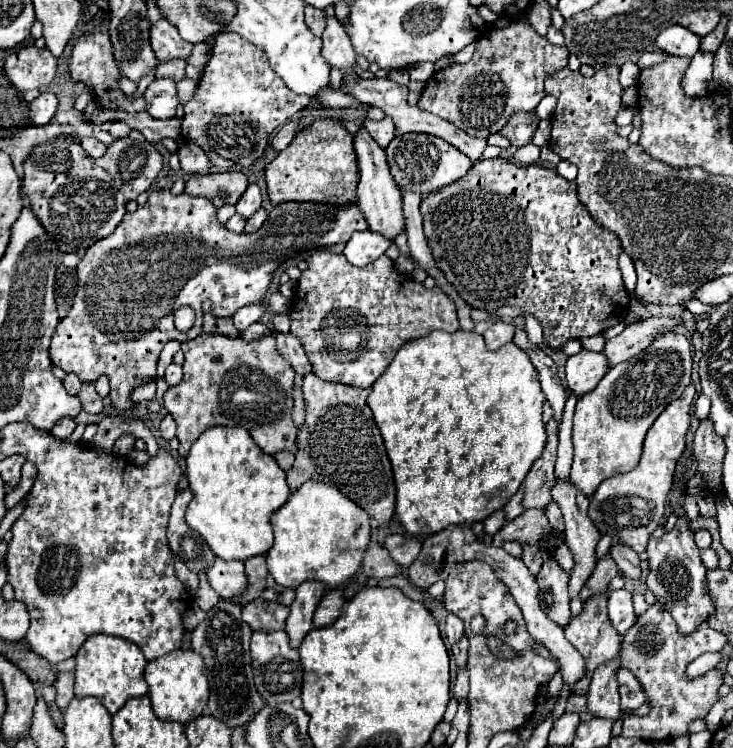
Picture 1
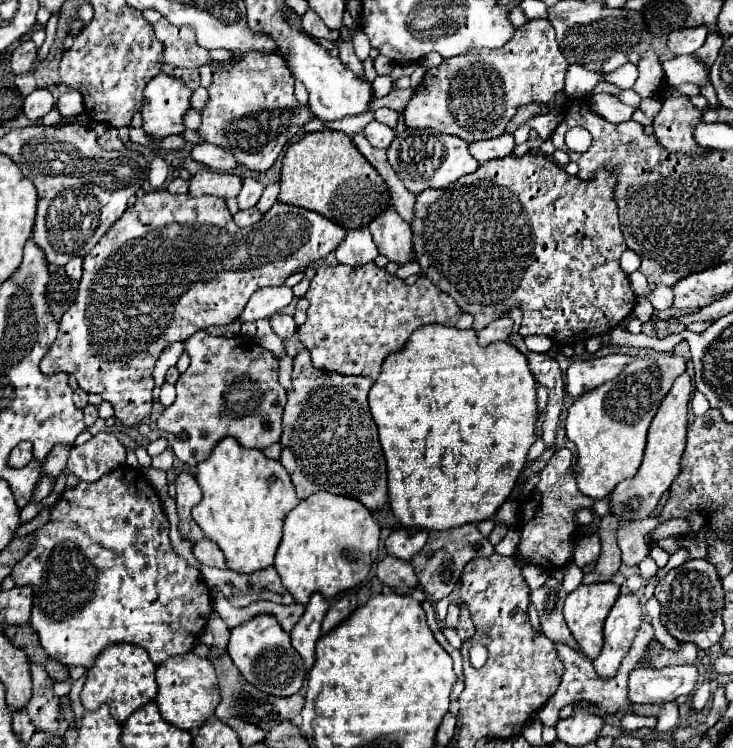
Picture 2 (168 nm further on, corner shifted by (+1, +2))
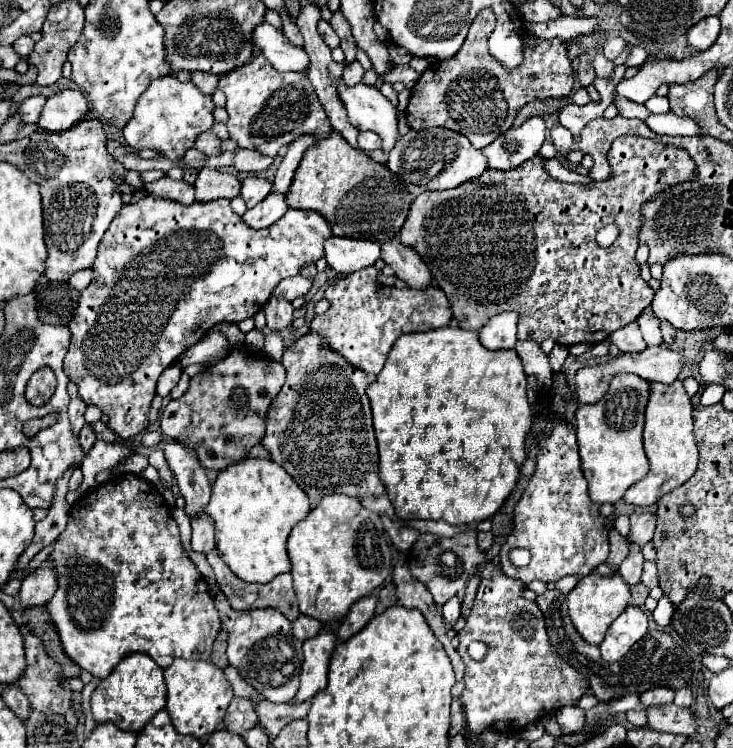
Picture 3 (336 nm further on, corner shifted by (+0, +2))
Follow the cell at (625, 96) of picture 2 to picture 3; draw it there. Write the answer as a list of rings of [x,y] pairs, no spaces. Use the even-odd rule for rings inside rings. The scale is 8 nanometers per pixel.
[[[598,52],[593,60],[593,67],[598,78],[612,82],[614,80],[614,63],[608,61],[602,52]]]

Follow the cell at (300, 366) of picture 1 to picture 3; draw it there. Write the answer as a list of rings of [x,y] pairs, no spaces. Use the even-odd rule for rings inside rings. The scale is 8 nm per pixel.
[[[270,298],[264,304],[264,314],[266,314],[266,332],[282,332],[292,326],[294,320],[294,308],[288,300],[274,300]]]

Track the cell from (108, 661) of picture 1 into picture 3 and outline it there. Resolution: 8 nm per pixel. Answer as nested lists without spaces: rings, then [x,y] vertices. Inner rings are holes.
[[[134,652],[124,656],[114,666],[114,670],[100,680],[100,684],[92,694],[90,706],[96,722],[112,720],[122,730],[140,732],[144,724],[150,722],[150,718],[166,706],[166,684],[164,684],[162,668],[146,654]]]

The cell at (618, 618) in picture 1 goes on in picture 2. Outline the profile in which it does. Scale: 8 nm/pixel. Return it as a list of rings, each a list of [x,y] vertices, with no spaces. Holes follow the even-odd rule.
[[[621,594],[605,620],[605,646],[593,660],[593,666],[601,678],[617,674],[617,668],[631,648],[641,620],[643,610],[639,598],[635,594]]]

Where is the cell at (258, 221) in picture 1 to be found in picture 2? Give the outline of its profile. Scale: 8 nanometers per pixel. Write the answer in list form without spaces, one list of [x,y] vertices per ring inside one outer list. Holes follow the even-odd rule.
[[[279,182],[277,184],[271,184],[271,186],[267,186],[265,190],[263,190],[263,196],[261,196],[261,200],[257,202],[257,208],[261,210],[261,212],[267,212],[273,204],[275,204],[275,200],[277,200],[277,194],[279,194]]]

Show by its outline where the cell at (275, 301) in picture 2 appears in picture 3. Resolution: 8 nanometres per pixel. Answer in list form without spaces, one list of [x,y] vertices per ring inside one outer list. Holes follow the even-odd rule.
[[[300,274],[298,276],[292,276],[292,278],[286,278],[282,280],[274,292],[272,292],[272,298],[284,298],[284,300],[294,300],[298,296],[306,296],[308,290],[312,286],[312,280],[306,280],[302,278]]]

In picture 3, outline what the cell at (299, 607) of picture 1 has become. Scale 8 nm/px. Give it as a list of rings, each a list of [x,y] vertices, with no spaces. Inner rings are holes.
[[[322,624],[316,636],[312,636],[310,640],[304,640],[304,646],[302,646],[304,664],[300,672],[300,688],[292,702],[310,700],[318,690],[326,686],[328,662],[330,662],[334,644],[336,644],[336,636],[326,624]]]

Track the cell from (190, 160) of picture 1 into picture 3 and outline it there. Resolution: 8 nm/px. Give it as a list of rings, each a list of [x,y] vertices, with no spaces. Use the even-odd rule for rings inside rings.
[[[236,148],[234,152],[234,162],[232,162],[232,170],[238,172],[262,172],[266,170],[274,158],[270,156],[262,156],[260,152],[252,152],[252,150],[244,150],[244,148]]]

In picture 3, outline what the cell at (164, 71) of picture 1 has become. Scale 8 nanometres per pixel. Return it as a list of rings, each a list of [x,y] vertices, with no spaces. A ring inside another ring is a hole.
[[[192,72],[192,82],[200,88],[200,92],[214,94],[216,84],[218,84],[218,76],[216,74],[208,74],[208,72]]]

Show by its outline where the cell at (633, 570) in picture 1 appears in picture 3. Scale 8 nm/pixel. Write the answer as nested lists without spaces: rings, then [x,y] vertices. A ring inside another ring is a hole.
[[[634,514],[630,516],[630,542],[638,548],[644,548],[654,534],[656,516],[654,514]]]

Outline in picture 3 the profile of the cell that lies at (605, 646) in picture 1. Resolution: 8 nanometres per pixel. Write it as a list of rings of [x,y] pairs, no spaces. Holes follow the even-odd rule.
[[[588,574],[580,578],[580,582],[574,586],[574,590],[568,594],[568,612],[570,618],[578,630],[578,634],[592,646],[598,646],[604,640],[604,634],[608,630],[608,624],[620,616],[620,612],[628,606],[630,590],[628,584],[618,576],[600,576],[600,574]]]

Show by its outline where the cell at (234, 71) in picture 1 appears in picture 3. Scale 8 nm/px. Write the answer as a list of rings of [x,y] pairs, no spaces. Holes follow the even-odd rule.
[[[260,58],[222,74],[218,88],[226,94],[226,128],[230,132],[230,140],[240,148],[278,156],[282,146],[288,146],[304,132],[312,132],[318,140],[332,134],[332,124],[318,102],[314,86],[300,72],[278,72],[270,62]]]

